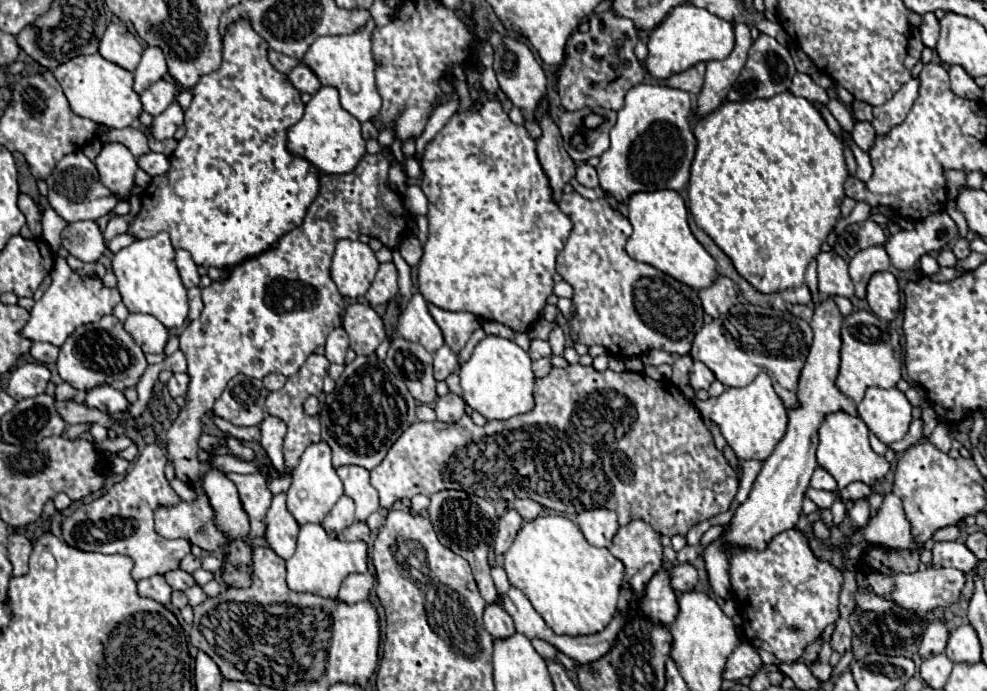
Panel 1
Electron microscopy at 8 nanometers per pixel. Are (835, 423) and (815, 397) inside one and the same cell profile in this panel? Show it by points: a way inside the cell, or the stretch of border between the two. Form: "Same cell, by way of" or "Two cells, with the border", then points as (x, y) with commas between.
Two cells, with the border (819, 467), (816, 458), (819, 444), (818, 430), (825, 417), (836, 412), (847, 412), (850, 416), (859, 417)

